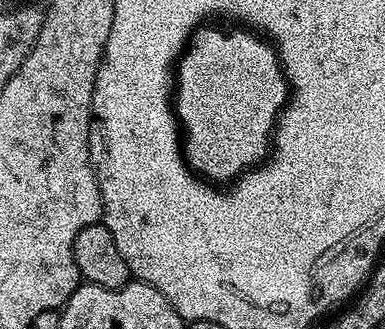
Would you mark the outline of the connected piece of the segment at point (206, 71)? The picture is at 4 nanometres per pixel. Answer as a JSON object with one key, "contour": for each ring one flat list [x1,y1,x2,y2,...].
{"contour":[[201,25,191,35,191,40,179,56,178,64,173,72,173,110,176,120,181,128,181,142,183,144,183,158,187,160,188,167,196,175,210,181,215,185,227,185,239,178,244,171,259,166,266,160,272,146,275,133,275,124,283,106,289,98,289,84,283,66,279,64,279,54,274,46,264,36,248,29,243,25,223,25,227,27,211,27,215,25]]}

